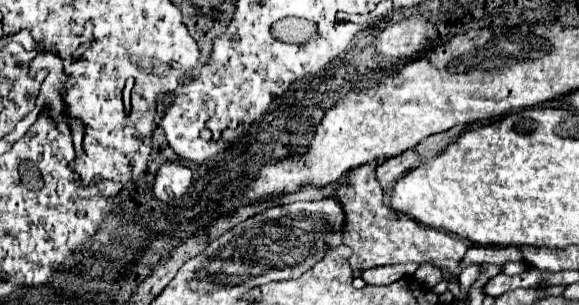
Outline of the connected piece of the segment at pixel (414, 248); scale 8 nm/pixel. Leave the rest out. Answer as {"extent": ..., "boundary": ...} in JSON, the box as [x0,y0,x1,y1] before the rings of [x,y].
{"extent":[333,162,467,279],"boundary":[[[377,162],[363,164],[359,170],[351,170],[343,186],[339,186],[333,194],[345,212],[345,226],[341,234],[345,238],[343,242],[353,250],[349,258],[351,268],[365,270],[399,262],[437,262],[439,266],[447,266],[451,276],[458,279],[461,272],[459,262],[467,252],[467,244],[387,208],[383,204],[383,188],[375,176],[375,168]]]}

